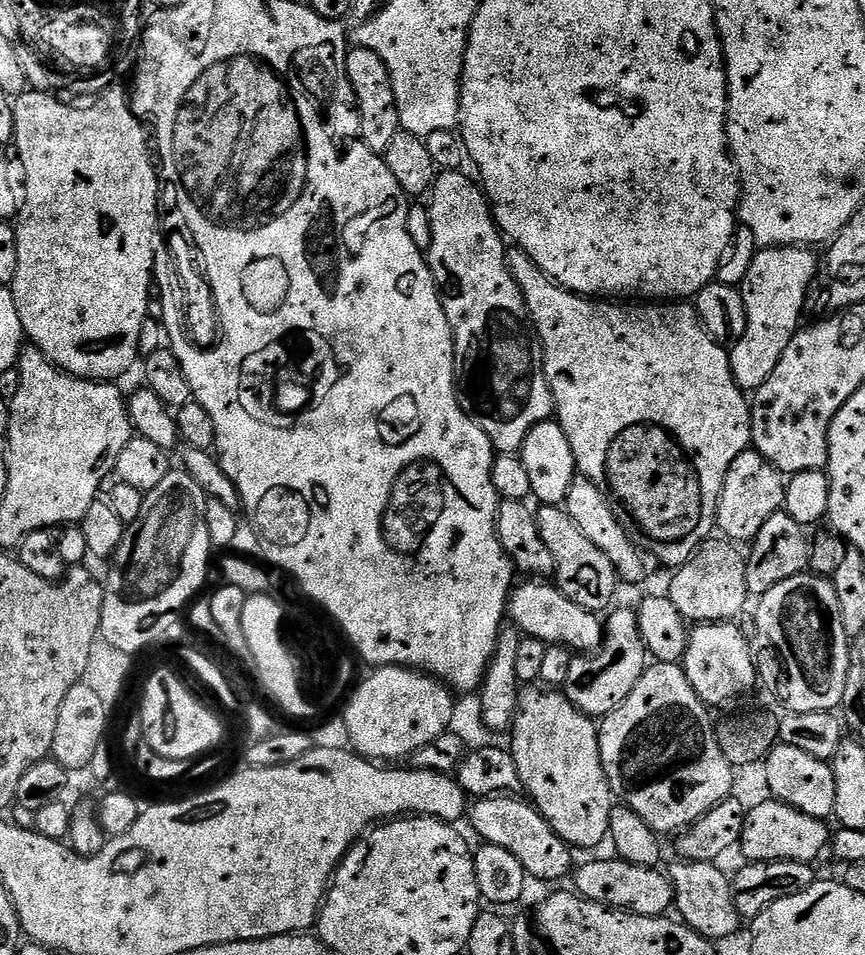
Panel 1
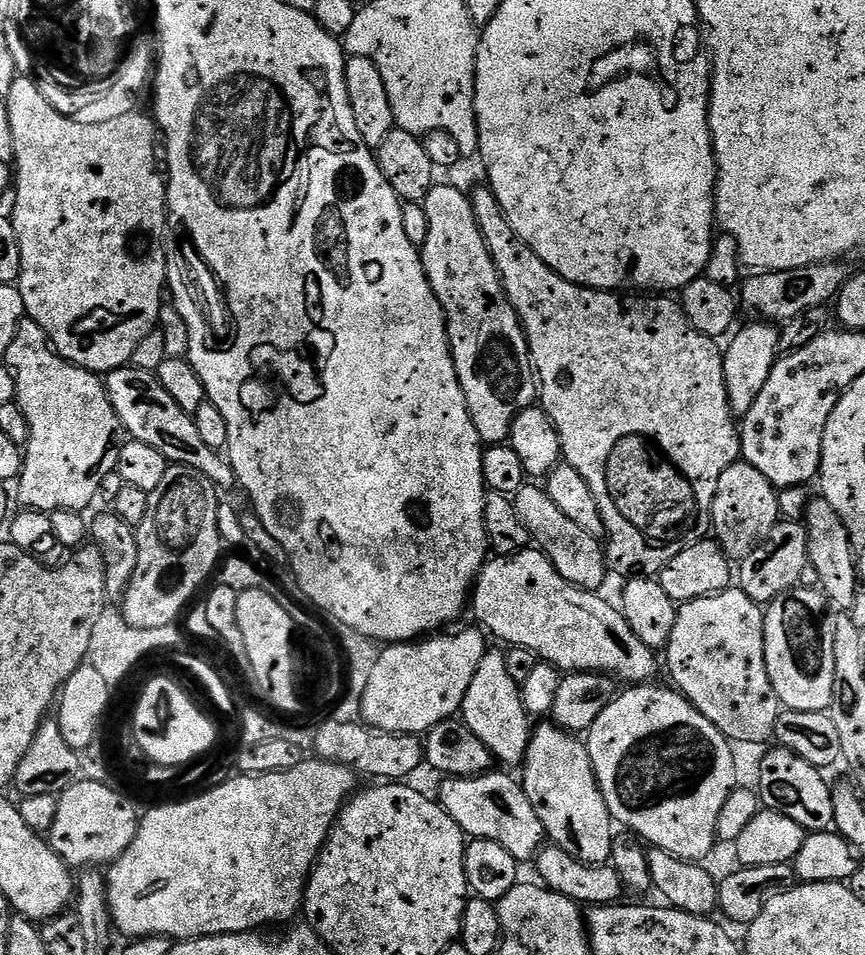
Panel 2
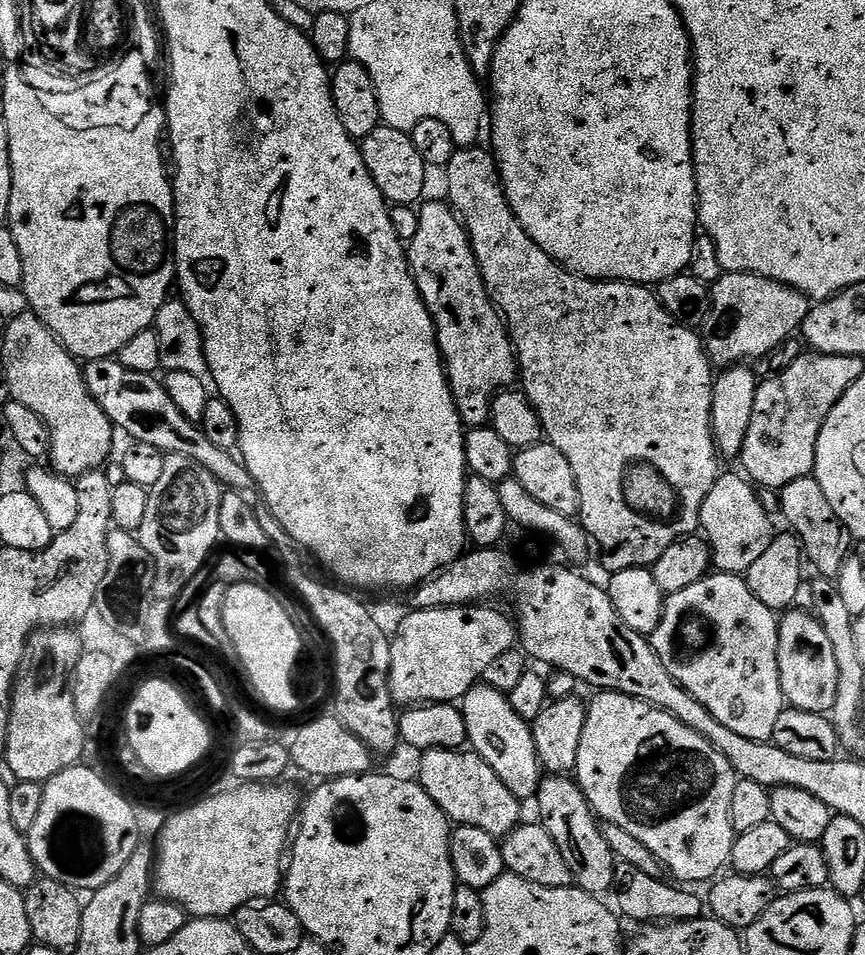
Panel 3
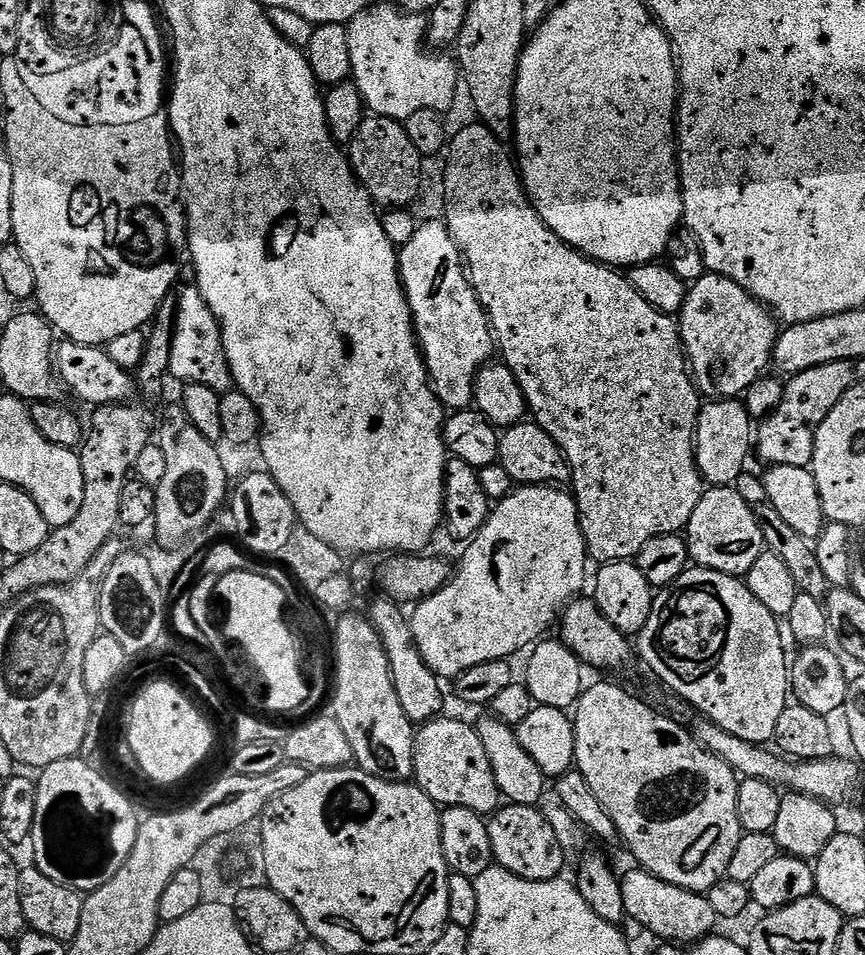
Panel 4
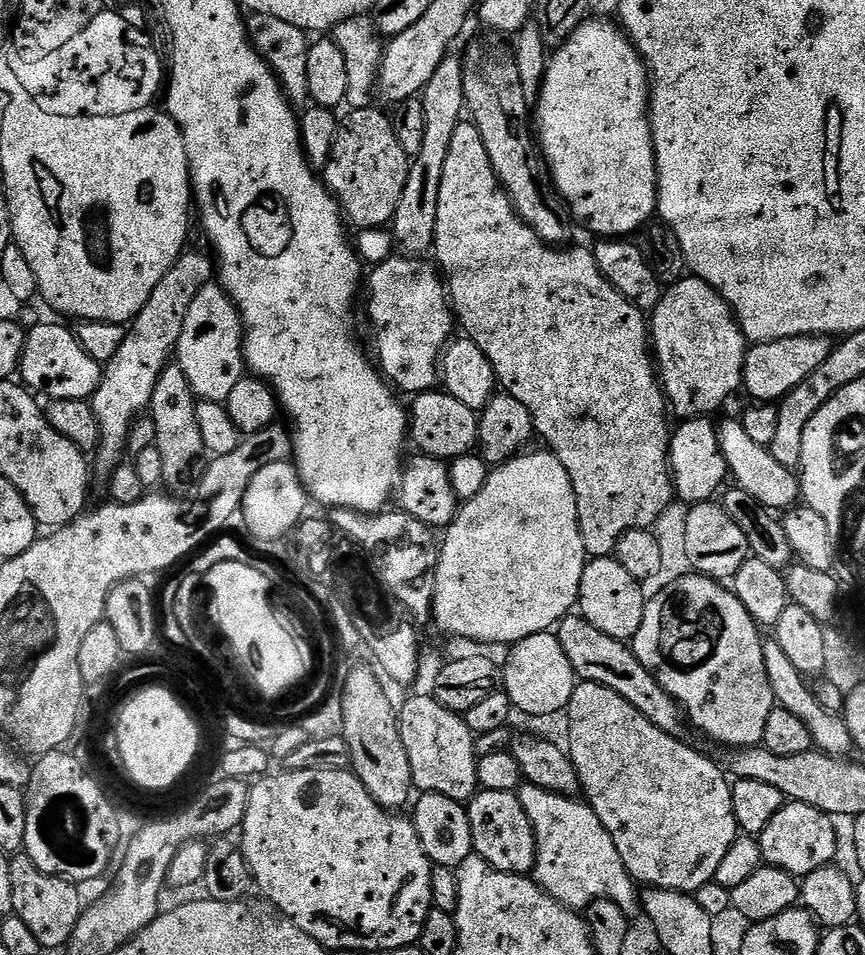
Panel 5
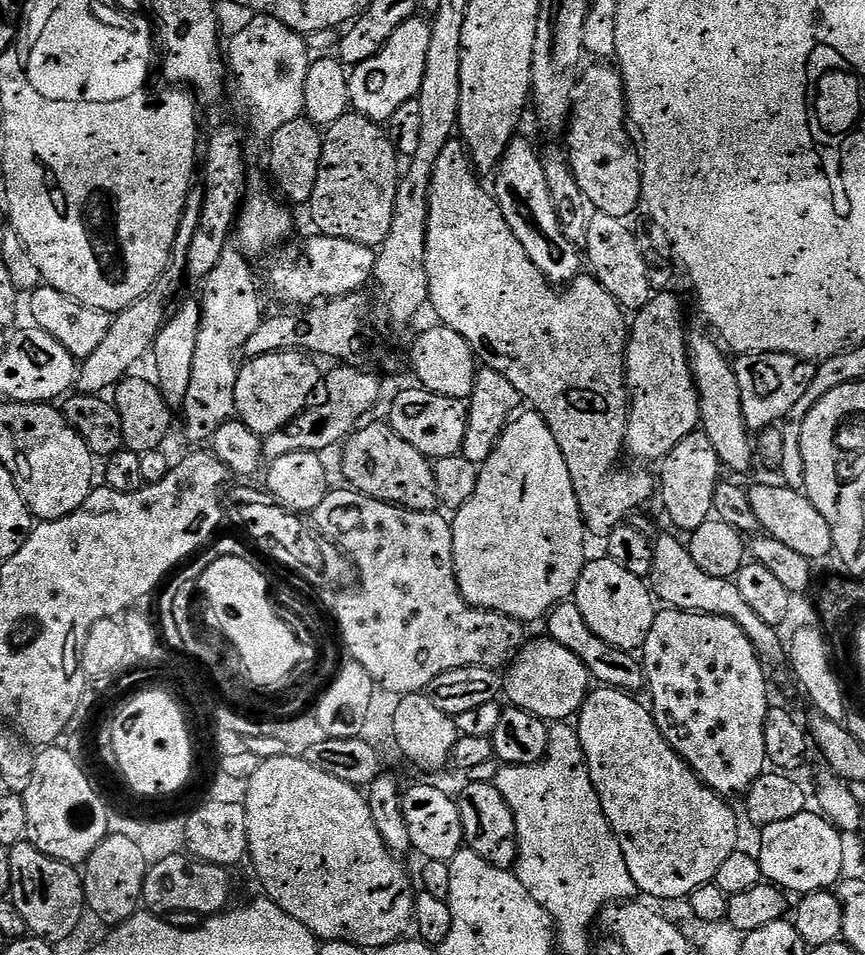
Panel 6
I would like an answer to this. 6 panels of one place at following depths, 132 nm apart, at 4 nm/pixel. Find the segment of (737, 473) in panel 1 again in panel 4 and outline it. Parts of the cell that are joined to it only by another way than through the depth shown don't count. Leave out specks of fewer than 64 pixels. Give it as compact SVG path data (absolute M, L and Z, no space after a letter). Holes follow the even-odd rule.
M712 486L701 495L698 506L694 506L694 514L690 514L686 543L693 565L744 578L750 566L758 562L765 546L753 505L748 505L743 494L736 490L732 486Z

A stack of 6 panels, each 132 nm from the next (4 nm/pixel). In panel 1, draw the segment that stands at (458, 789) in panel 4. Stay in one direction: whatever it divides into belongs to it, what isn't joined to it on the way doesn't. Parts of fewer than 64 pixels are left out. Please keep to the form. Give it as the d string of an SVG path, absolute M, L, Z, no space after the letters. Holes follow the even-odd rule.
M501 794L477 799L471 805L472 828L485 844L502 846L502 850L510 850L518 862L522 862L524 871L533 881L560 880L573 871L573 849L546 822L546 818L527 799L519 800L516 794Z

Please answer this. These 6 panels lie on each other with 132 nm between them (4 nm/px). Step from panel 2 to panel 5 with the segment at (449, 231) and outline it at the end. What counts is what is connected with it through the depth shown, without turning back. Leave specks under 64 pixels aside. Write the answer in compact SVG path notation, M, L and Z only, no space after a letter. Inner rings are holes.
M394 254L386 262L375 265L366 276L366 296L368 292L368 320L376 331L375 359L385 377L397 389L411 394L433 391L438 384L438 365L442 353L453 339L454 313L448 299L446 285L441 273L424 258L409 258Z

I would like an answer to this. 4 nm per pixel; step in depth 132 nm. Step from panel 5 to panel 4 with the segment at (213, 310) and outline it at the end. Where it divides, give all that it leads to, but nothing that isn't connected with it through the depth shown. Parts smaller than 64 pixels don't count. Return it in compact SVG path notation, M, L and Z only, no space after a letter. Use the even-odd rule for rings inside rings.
M188 284L176 298L168 370L172 378L180 380L179 383L208 386L221 394L229 391L233 385L225 360L224 347L221 344L220 327L194 284Z

